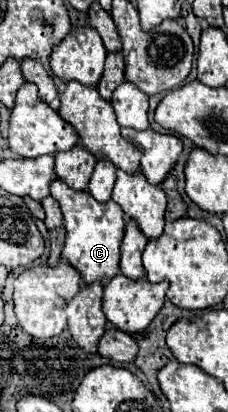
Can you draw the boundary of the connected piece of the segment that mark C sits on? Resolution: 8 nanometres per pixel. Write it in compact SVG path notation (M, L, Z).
M58 179L52 183L50 193L64 213L66 243L62 249L62 259L82 275L86 285L116 277L120 273L120 243L126 227L120 205L114 201L98 203L88 191L74 191Z

